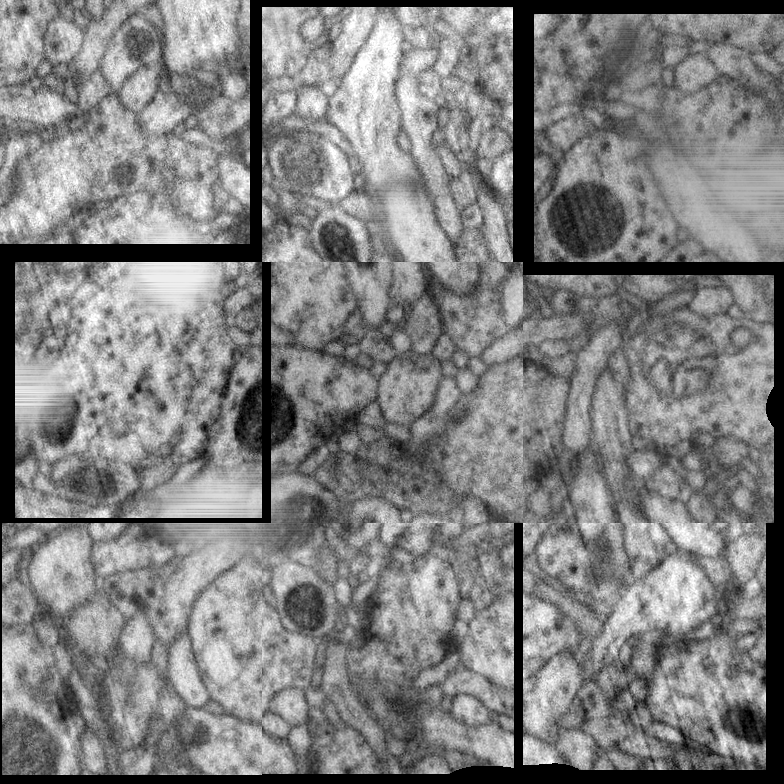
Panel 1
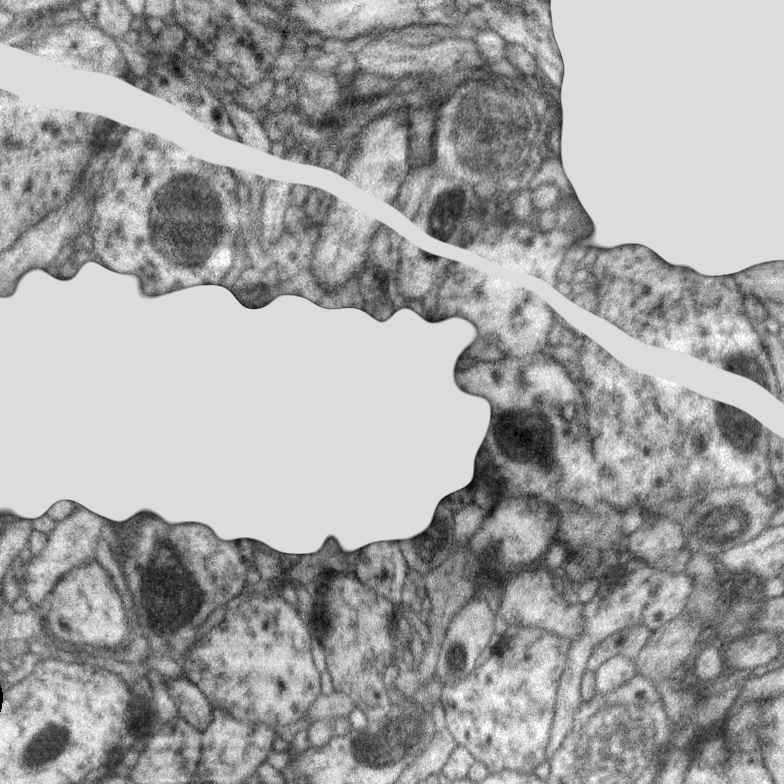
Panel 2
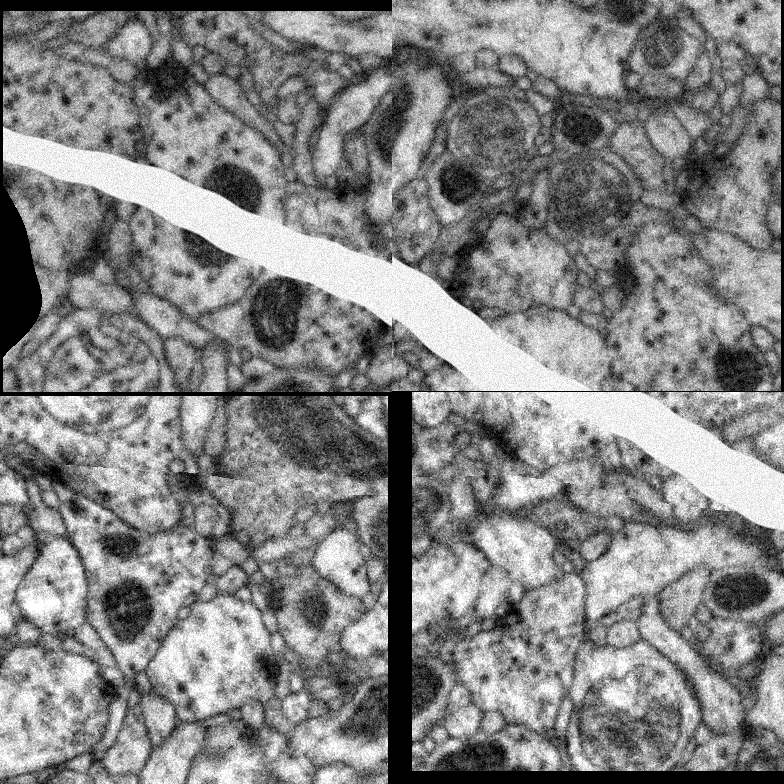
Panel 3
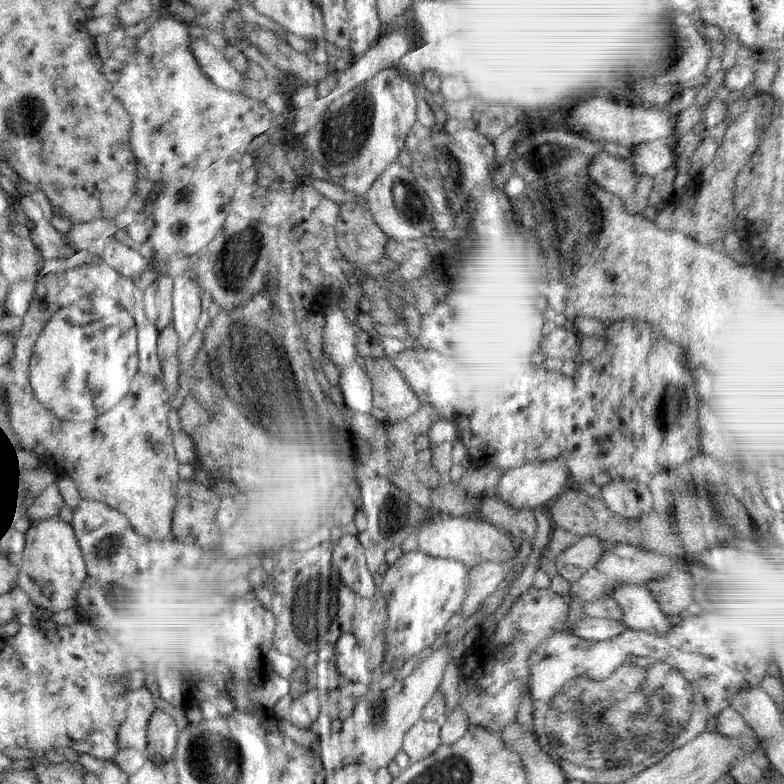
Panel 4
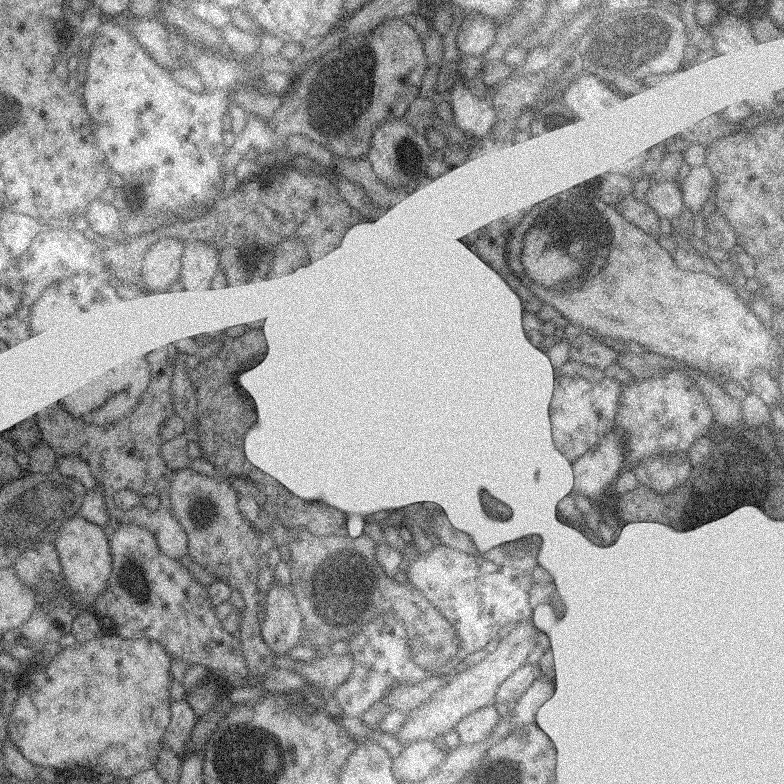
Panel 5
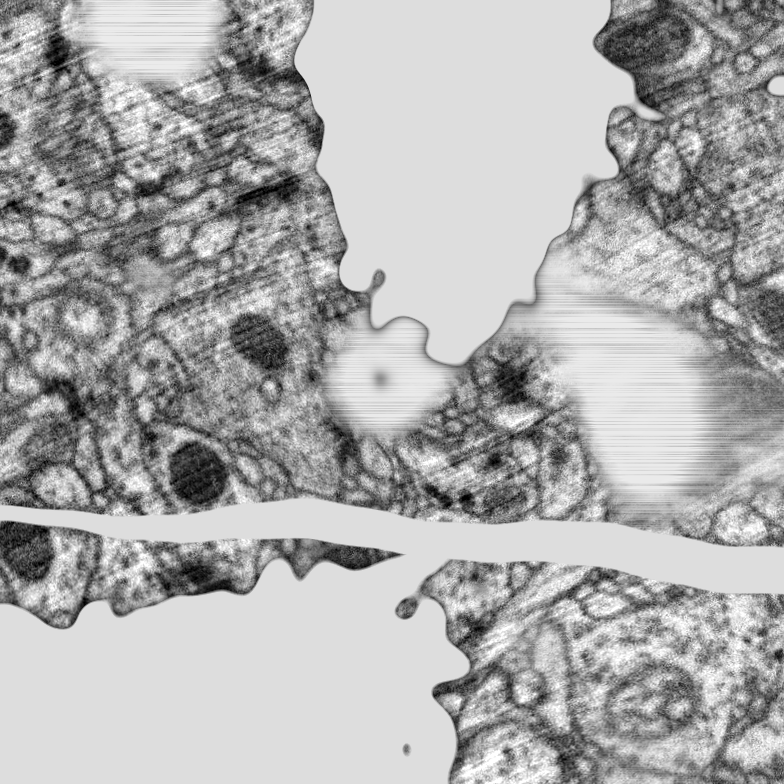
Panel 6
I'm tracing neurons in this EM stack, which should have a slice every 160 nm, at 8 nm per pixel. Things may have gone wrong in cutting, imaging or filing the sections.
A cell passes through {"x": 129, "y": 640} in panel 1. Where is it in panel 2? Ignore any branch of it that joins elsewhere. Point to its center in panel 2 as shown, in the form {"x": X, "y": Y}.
{"x": 615, "y": 672}

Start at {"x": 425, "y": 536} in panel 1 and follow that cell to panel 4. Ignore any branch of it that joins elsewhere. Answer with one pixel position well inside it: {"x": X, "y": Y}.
{"x": 349, "y": 556}

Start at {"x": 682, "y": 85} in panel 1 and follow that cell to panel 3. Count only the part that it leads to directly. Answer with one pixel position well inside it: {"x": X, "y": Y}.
{"x": 133, "y": 43}

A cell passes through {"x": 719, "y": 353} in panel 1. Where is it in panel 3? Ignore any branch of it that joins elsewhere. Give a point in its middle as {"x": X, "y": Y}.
{"x": 14, "y": 416}

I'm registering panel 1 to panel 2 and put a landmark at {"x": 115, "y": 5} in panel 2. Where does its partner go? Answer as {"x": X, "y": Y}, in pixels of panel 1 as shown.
{"x": 688, "y": 56}

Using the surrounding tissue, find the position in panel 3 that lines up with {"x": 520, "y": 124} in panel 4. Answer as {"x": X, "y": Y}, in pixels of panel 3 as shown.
{"x": 568, "y": 96}

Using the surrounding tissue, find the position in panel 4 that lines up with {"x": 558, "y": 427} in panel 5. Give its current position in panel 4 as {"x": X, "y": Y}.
{"x": 526, "y": 418}

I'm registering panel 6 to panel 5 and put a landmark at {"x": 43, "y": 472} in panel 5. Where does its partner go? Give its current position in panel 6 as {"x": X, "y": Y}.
{"x": 26, "y": 419}

